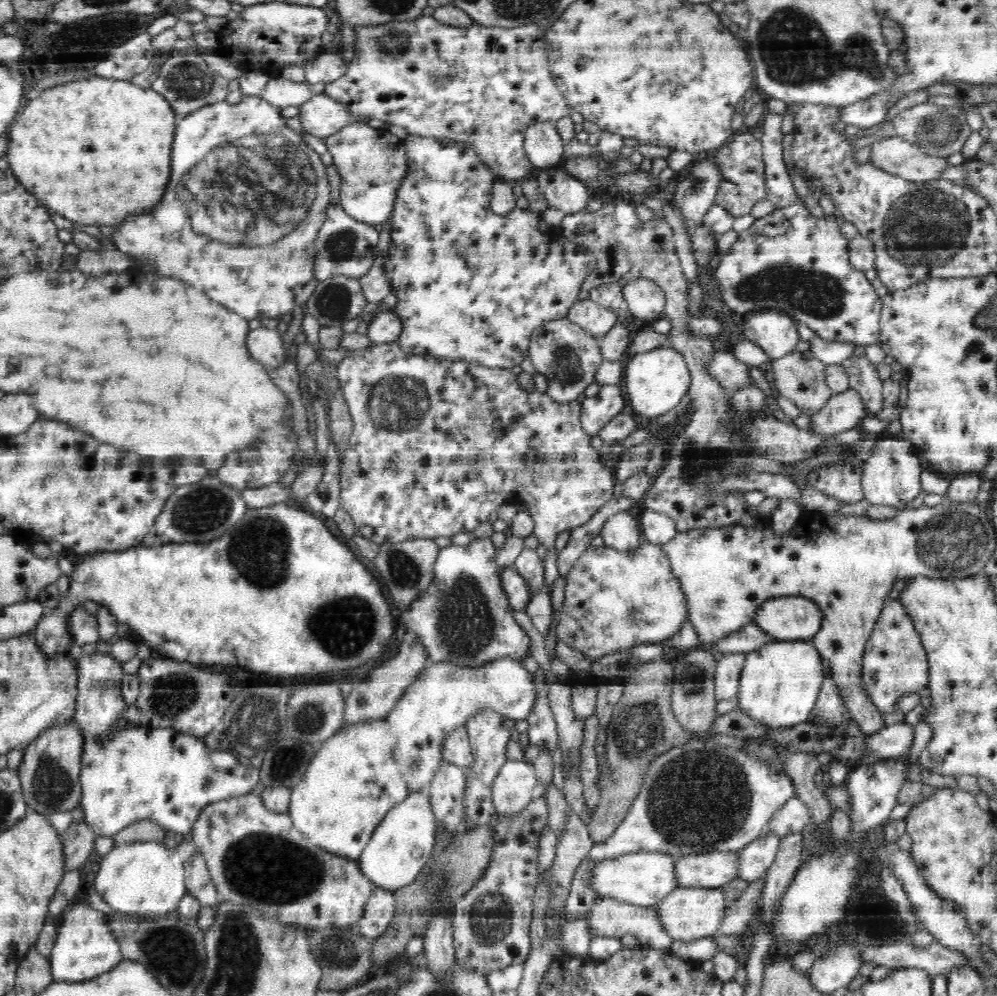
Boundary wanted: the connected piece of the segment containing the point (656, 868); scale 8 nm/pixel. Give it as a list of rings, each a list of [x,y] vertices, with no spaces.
[[[634,851],[619,857],[594,861],[590,885],[598,892],[600,898],[612,897],[653,909],[667,894],[677,887],[673,874],[673,861],[670,853]]]

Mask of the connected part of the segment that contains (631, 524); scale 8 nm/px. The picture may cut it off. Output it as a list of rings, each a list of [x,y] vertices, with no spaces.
[[[629,512],[614,514],[605,523],[600,536],[604,545],[619,551],[632,552],[641,546],[642,535],[638,528],[638,518]]]

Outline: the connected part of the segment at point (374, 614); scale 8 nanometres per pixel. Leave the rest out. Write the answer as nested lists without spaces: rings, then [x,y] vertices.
[[[276,503],[267,507],[248,507],[247,514],[243,520],[234,528],[233,532],[228,532],[220,538],[216,538],[210,543],[188,543],[188,544],[161,544],[153,546],[138,545],[126,551],[100,551],[99,554],[92,555],[91,558],[77,560],[73,566],[72,574],[69,576],[70,589],[66,597],[60,600],[57,609],[52,614],[44,615],[32,630],[33,642],[36,642],[37,650],[43,654],[47,662],[52,662],[56,658],[64,658],[71,653],[78,653],[78,648],[74,644],[74,636],[70,633],[70,616],[86,601],[96,602],[98,605],[105,606],[117,622],[128,624],[133,631],[143,638],[143,642],[150,648],[158,650],[160,656],[168,657],[172,660],[186,660],[192,662],[191,666],[210,666],[210,664],[222,664],[222,666],[240,666],[242,670],[252,670],[252,672],[268,672],[272,676],[282,678],[284,684],[294,684],[294,678],[298,682],[306,682],[306,678],[314,674],[334,674],[338,670],[350,670],[358,668],[364,664],[372,664],[376,660],[382,660],[386,646],[390,644],[390,638],[396,630],[392,624],[390,616],[390,606],[384,598],[380,582],[368,571],[363,560],[356,559],[352,550],[336,539],[332,532],[324,526],[324,522],[316,518],[314,514],[308,514],[304,510],[298,510],[293,504]]]

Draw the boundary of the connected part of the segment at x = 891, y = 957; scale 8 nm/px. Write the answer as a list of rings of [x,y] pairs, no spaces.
[[[904,941],[880,947],[860,946],[860,952],[864,958],[864,964],[874,962],[877,966],[885,966],[889,971],[920,968],[933,977],[950,976],[954,971],[972,969],[976,975],[981,974],[981,970],[977,966],[970,965],[969,958],[964,957],[960,951],[935,942],[926,948],[909,946]]]

